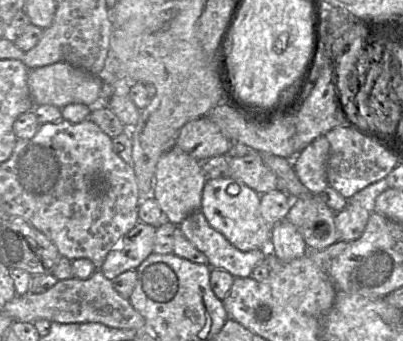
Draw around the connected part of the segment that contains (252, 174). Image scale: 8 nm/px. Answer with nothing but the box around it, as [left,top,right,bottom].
[230,152,279,195]

